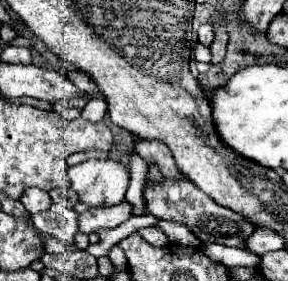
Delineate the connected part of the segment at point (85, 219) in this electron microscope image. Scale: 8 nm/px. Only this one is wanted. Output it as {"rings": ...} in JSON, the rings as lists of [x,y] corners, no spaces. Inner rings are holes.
{"rings":[[[121,201],[119,205],[113,207],[93,207],[85,213],[81,213],[81,223],[79,223],[79,231],[81,233],[93,233],[97,229],[113,229],[119,227],[121,223],[125,223],[127,219],[133,217],[131,213],[131,203],[129,201]]]}

